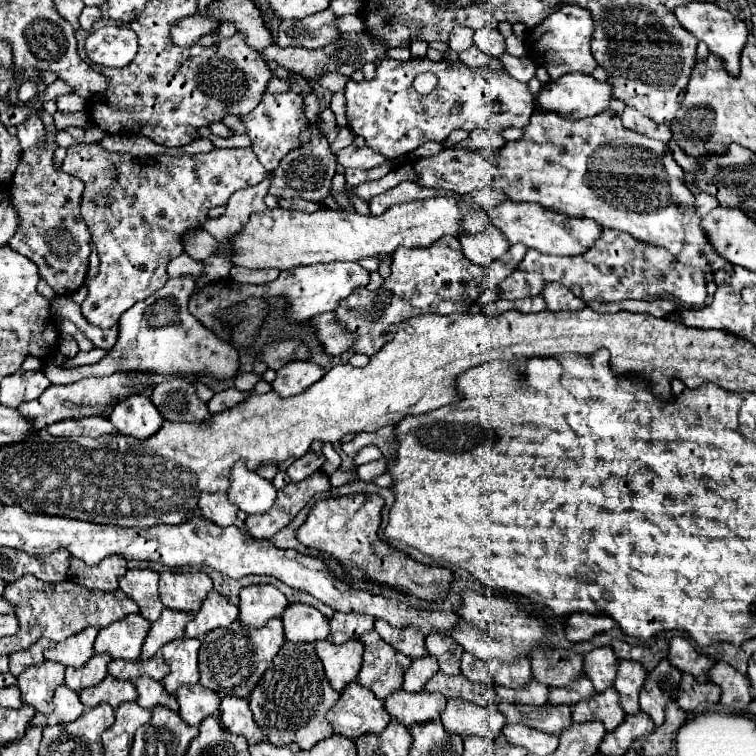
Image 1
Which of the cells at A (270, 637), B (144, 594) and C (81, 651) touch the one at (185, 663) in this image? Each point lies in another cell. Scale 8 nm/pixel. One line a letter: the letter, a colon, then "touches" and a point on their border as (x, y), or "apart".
A: touches (198, 660)
B: apart
C: apart

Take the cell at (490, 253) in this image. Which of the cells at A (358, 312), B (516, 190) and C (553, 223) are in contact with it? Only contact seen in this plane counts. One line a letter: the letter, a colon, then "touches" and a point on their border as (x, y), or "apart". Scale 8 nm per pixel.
A: touches (467, 258)
B: apart
C: touches (501, 232)

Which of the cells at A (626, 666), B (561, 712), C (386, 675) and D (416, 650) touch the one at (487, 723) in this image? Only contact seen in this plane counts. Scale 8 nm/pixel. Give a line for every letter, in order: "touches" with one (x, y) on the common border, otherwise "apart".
A: apart
B: touches (501, 713)
C: apart
D: apart

